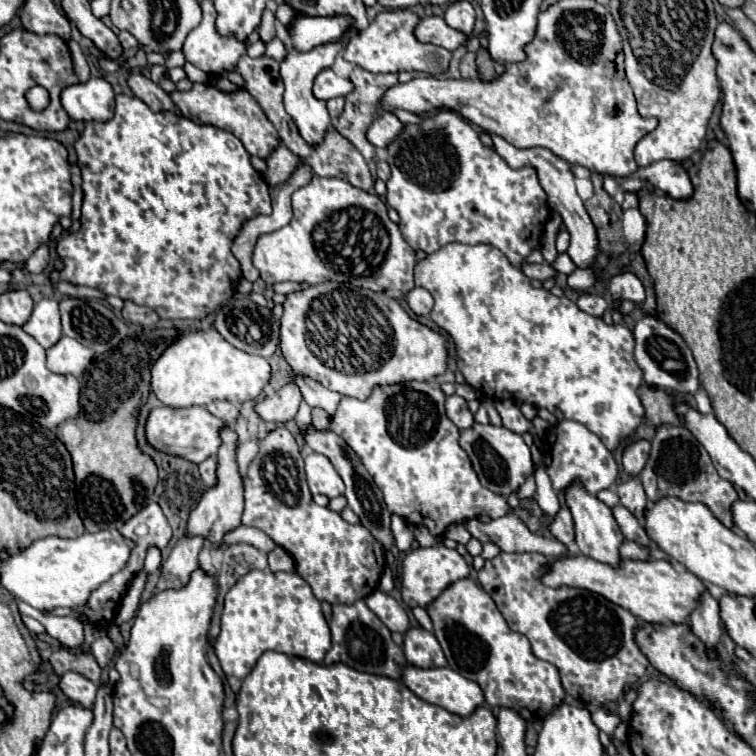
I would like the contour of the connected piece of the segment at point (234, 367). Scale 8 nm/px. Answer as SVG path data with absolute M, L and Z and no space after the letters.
M214 328L184 330L154 362L152 392L158 400L172 408L206 406L212 400L228 400L242 404L254 400L270 380L270 364L262 356L246 354L226 342Z

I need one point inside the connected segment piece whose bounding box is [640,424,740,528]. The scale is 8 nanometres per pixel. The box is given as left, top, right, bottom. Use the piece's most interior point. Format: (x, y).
(679, 465)

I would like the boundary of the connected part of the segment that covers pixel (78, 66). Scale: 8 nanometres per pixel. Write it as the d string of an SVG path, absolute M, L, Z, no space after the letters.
M68 40L68 46L70 46L70 52L72 52L72 60L74 60L74 70L76 70L76 76L78 76L82 82L86 82L86 80L90 78L90 68L88 68L88 62L86 62L86 58L84 58L84 54L82 54L82 50L80 50L80 46L78 46L78 42Z

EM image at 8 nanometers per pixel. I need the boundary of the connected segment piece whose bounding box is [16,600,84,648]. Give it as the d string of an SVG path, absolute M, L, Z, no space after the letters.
M16 600L16 604L18 604L20 614L36 618L40 624L44 624L46 632L52 638L60 640L64 646L68 646L68 648L78 648L78 646L82 648L84 646L84 626L78 620L74 620L72 616L64 616L64 618L60 618L60 616L46 616L40 610L28 606L22 600Z

